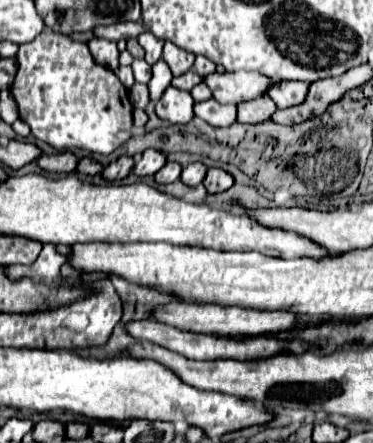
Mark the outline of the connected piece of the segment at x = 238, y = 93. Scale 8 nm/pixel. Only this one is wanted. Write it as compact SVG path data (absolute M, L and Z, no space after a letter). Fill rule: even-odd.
M214 73L204 79L214 93L218 103L244 103L258 97L264 97L268 89L276 83L274 79L260 73Z

